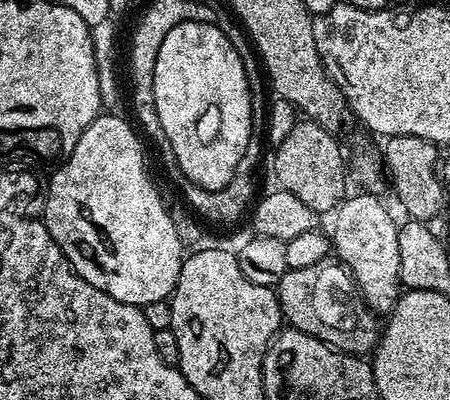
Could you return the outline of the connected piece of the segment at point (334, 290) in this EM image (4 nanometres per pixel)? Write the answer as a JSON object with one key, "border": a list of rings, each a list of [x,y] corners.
{"border":[[[327,257],[305,269],[286,271],[276,285],[276,294],[285,322],[293,330],[308,333],[335,351],[345,351],[348,355],[366,357],[377,348],[379,316],[369,309],[354,276],[337,258]]]}

